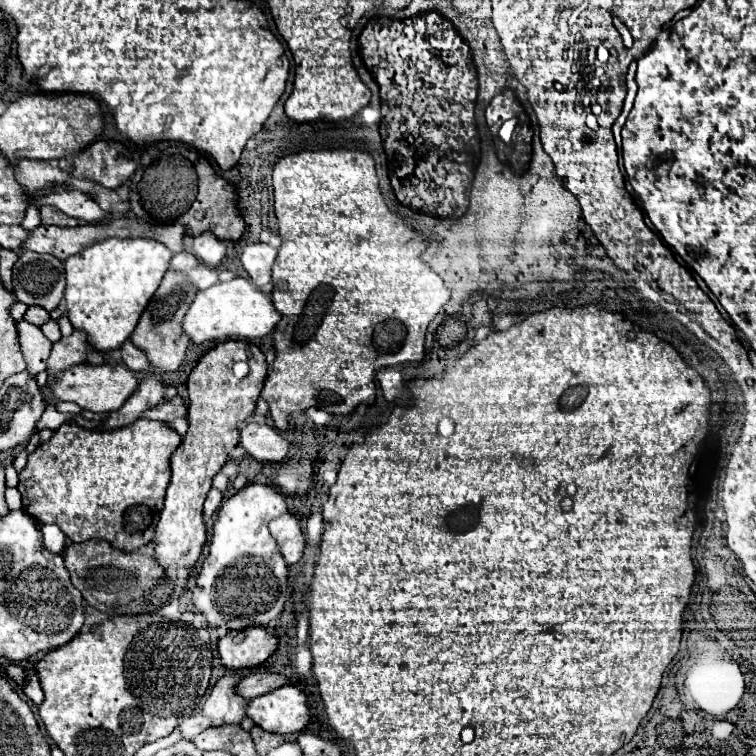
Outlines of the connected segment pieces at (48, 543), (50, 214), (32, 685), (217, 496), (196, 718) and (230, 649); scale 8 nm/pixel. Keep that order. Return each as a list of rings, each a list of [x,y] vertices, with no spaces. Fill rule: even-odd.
[[[41,526],[41,534],[43,534],[43,544],[47,550],[51,552],[61,552],[63,550],[63,544],[65,544],[65,536],[63,532],[59,530],[59,526]]]
[[[43,206],[43,208],[39,208],[39,212],[41,212],[41,222],[43,224],[55,224],[55,226],[61,226],[61,228],[77,226],[79,224],[79,220],[69,218],[61,210],[57,210],[55,206]]]
[[[35,666],[29,668],[25,674],[27,674],[27,678],[25,678],[25,688],[23,688],[23,692],[25,692],[27,698],[31,698],[31,700],[39,706],[39,704],[43,702],[43,688],[41,688],[41,684],[39,684]]]
[[[211,488],[211,490],[209,490],[207,500],[205,500],[205,514],[207,514],[207,516],[215,514],[215,510],[221,506],[221,498],[223,498],[223,494],[221,494],[217,488]]]
[[[199,713],[192,716],[185,716],[182,719],[185,720],[177,728],[181,730],[181,734],[183,734],[185,740],[191,740],[195,734],[200,734],[211,727],[211,720]]]
[[[251,626],[243,632],[229,632],[227,636],[223,636],[219,640],[219,656],[221,656],[221,664],[227,670],[249,670],[259,666],[261,662],[265,662],[271,652],[275,652],[277,648],[277,636],[269,634],[263,626]]]

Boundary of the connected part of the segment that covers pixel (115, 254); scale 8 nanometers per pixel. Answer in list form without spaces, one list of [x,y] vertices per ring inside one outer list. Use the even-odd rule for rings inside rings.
[[[107,238],[71,256],[65,262],[65,304],[73,328],[83,330],[87,342],[99,352],[121,348],[135,330],[147,302],[159,288],[171,256],[173,252],[161,242],[147,238]]]

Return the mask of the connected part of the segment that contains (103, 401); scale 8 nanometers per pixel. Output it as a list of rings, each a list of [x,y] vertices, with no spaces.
[[[81,364],[81,366],[69,368],[67,372],[63,372],[63,376],[57,382],[53,382],[55,398],[75,402],[83,410],[91,410],[97,414],[119,410],[137,388],[139,388],[139,380],[131,370],[127,370],[125,366],[107,366],[107,364],[105,366]]]

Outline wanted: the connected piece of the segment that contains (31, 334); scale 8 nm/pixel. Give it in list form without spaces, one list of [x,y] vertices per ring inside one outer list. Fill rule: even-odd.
[[[21,320],[17,324],[17,330],[19,330],[21,352],[27,362],[27,372],[35,378],[39,372],[45,370],[45,362],[51,352],[51,342],[43,336],[41,328],[37,328],[25,320]]]

